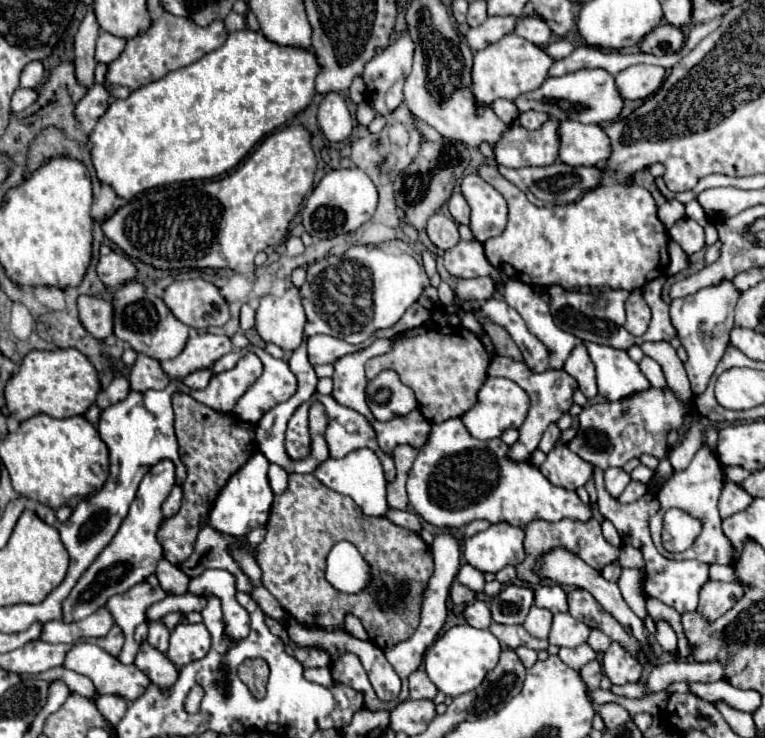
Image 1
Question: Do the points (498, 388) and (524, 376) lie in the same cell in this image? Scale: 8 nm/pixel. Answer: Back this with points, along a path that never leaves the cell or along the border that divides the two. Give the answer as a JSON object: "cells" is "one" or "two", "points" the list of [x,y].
{"cells":"two","points":[[487,376],[510,379],[510,381],[514,381],[516,385],[519,385],[528,394],[528,416],[518,430]]}

